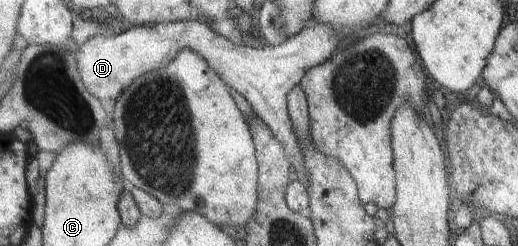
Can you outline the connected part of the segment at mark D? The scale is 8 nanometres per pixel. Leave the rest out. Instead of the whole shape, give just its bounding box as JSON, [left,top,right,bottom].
[74,17,343,182]

